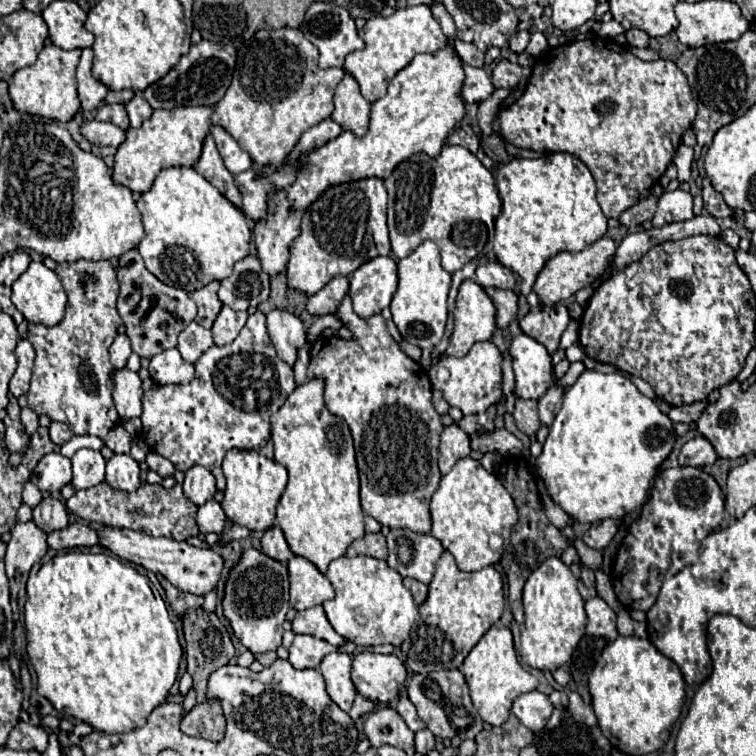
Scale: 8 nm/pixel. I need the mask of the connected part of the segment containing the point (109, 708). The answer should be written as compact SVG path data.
M67 552L67 554L59 554L53 560L45 562L35 574L29 576L27 580L27 602L24 606L24 626L27 638L27 656L30 664L33 664L35 672L37 672L37 692L41 696L45 696L53 708L57 712L69 714L77 720L87 722L89 726L93 726L99 732L105 734L119 734L119 732L131 732L133 728L139 728L147 722L147 716L165 702L173 682L177 680L177 672L179 672L179 662L183 656L179 638L177 638L177 628L169 618L167 606L165 602L159 598L155 598L155 594L149 588L149 582L143 574L139 574L133 566L121 562L119 558L113 558L109 554L85 554L85 552Z

